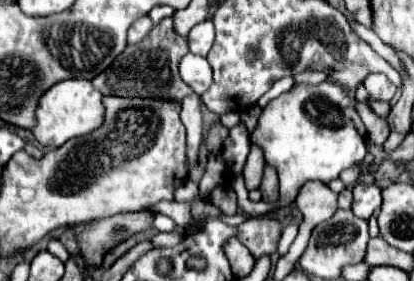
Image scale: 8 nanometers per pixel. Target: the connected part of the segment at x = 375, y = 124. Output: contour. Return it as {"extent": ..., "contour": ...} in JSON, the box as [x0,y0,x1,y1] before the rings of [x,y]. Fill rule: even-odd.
{"extent":[356,102,390,146],"contour":[[[358,102],[356,108],[358,108],[358,114],[362,116],[362,122],[364,122],[366,130],[368,130],[370,140],[372,140],[374,144],[382,146],[382,144],[386,142],[388,134],[390,134],[390,128],[388,128],[386,120],[380,118],[380,116],[370,108],[370,106],[366,106],[366,104],[362,104],[362,102]]]}

